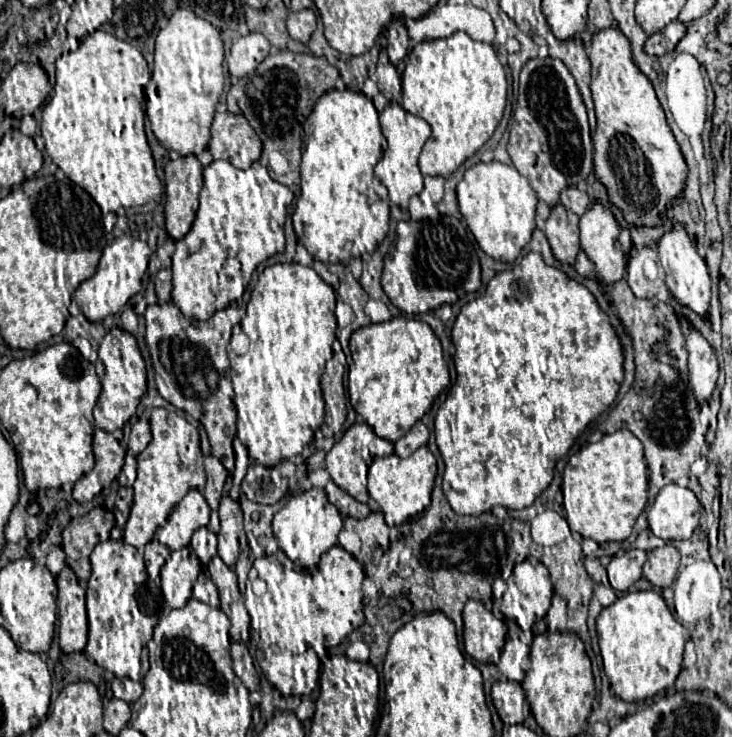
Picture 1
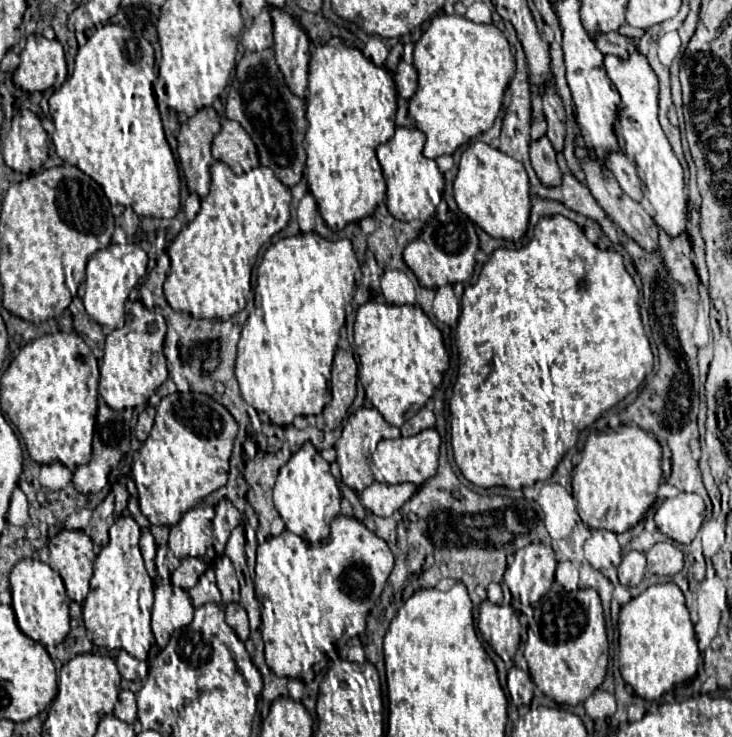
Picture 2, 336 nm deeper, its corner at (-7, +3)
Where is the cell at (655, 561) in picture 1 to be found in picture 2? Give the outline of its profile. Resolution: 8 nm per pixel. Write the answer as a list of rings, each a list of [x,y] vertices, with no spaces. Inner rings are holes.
[[[659,542],[647,552],[647,570],[659,576],[673,576],[683,568],[683,552],[671,542]]]

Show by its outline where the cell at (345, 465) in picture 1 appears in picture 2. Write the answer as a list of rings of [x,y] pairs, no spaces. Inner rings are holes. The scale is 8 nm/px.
[[[359,408],[347,418],[347,424],[343,428],[343,436],[335,442],[337,450],[337,464],[339,464],[341,480],[355,492],[361,492],[374,482],[374,476],[369,470],[369,460],[376,450],[377,444],[382,439],[399,438],[399,428],[387,423],[375,408]]]

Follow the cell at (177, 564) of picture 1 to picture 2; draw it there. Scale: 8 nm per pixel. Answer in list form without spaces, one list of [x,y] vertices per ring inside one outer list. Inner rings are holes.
[[[171,583],[157,585],[155,604],[151,608],[151,628],[159,648],[167,646],[169,636],[193,620],[193,604],[189,594]]]

